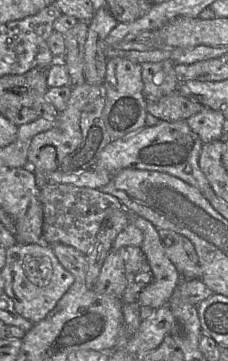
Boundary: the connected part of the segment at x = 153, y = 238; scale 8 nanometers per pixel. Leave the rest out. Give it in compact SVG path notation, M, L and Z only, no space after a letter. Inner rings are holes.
M131 215L132 222L143 233L141 249L151 269L151 283L139 294L138 302L141 307L150 307L154 310L166 306L183 279L165 254L159 237L159 230L148 220Z

